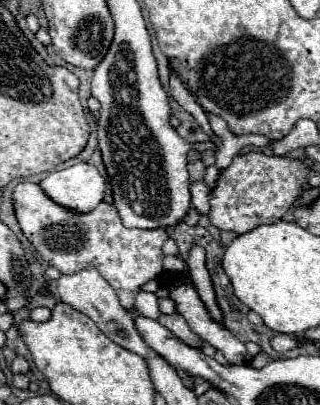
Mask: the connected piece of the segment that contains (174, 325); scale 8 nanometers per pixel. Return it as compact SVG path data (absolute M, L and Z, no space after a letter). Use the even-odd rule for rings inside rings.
M161 314L159 316L159 322L165 326L165 328L169 328L179 340L183 340L185 344L191 344L191 346L195 346L195 348L199 348L201 346L201 338L197 336L197 334L193 334L191 332L191 328L187 326L187 322L185 322L185 318L181 316L181 314Z

